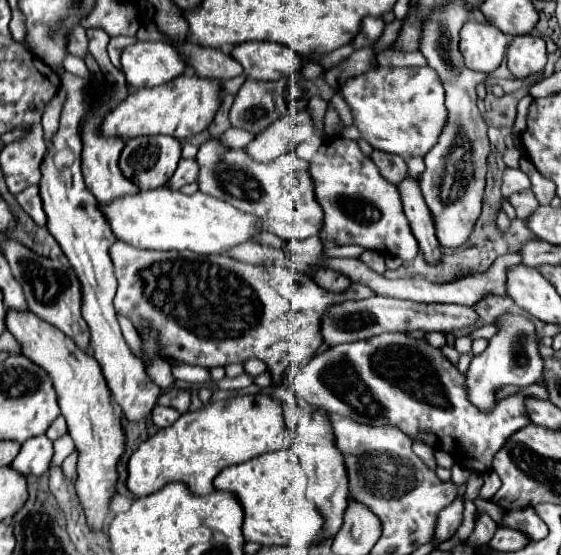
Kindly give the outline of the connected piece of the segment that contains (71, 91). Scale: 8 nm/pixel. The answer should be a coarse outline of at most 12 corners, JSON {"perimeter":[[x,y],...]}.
{"perimeter":[[65,72],[41,163],[47,229],[81,283],[111,401],[145,421],[161,387],[115,317],[115,235],[81,175],[85,79]]}

